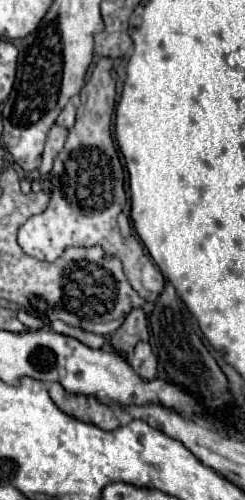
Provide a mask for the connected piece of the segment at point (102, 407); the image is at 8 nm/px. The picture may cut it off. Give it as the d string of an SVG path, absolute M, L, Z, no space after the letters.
M51 383L49 393L51 393L51 399L55 401L55 405L63 413L67 413L75 419L81 419L85 423L93 423L93 425L107 429L107 431L119 427L119 421L117 421L113 409L109 405L97 401L95 397L67 393L59 383Z

